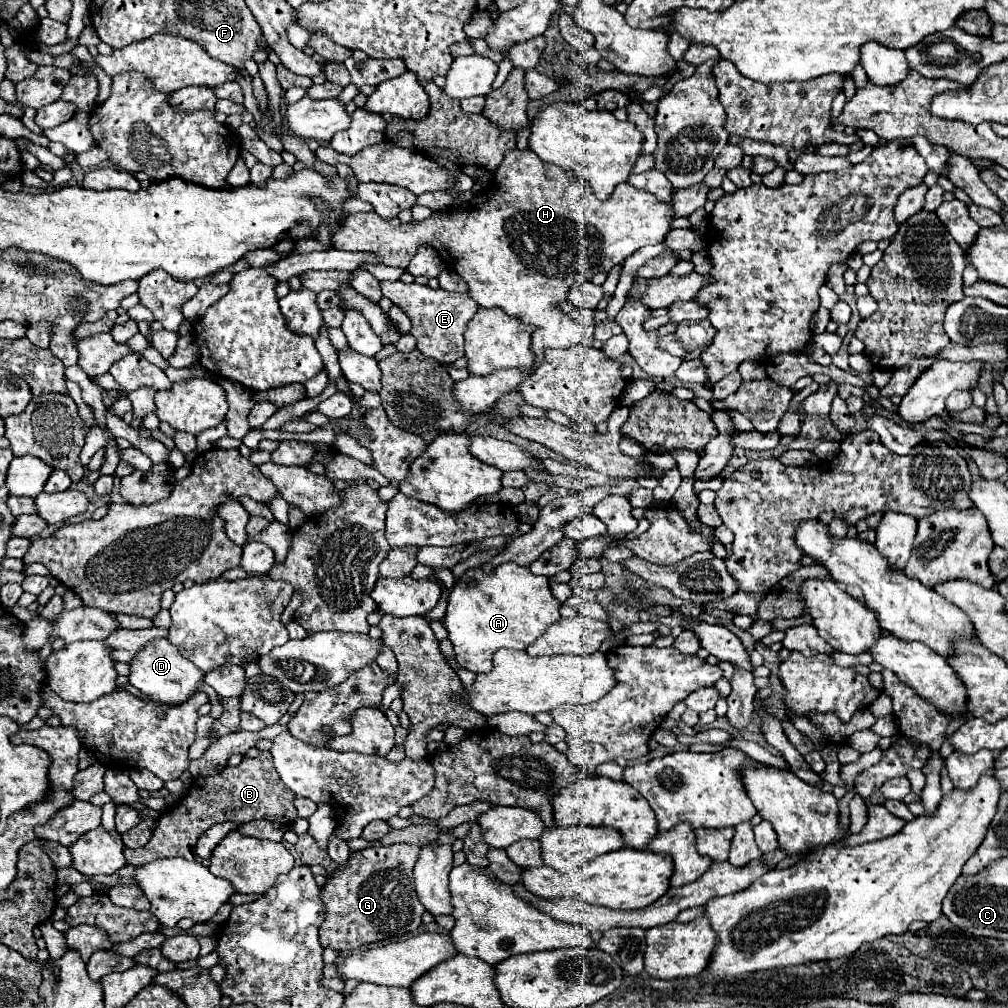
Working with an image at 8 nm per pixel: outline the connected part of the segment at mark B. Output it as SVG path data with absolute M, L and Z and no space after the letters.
M260 752L258 758L244 756L238 766L226 766L214 776L196 778L188 794L182 798L182 802L160 816L150 842L138 850L126 848L124 856L128 864L134 866L142 866L146 862L158 858L172 858L172 856L196 860L198 856L194 854L194 846L200 834L214 824L228 822L228 820L236 824L246 824L250 820L262 818L262 820L278 822L282 826L290 826L298 818L294 798L296 794L288 786L284 786L284 782L278 778L278 772L272 766L270 752Z

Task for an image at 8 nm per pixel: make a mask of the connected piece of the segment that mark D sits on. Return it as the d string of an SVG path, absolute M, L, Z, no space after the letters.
M156 640L148 644L144 650L140 650L132 664L130 664L130 684L138 688L144 696L148 696L154 702L164 704L182 704L188 698L192 698L196 692L200 692L200 684L204 680L204 672L198 670L190 660L186 660L174 644L168 640Z

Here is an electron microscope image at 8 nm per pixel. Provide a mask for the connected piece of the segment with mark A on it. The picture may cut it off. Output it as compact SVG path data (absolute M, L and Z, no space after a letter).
M504 562L490 574L482 568L466 570L448 594L448 608L442 624L448 630L458 664L474 674L484 674L492 670L492 656L496 650L526 650L550 624L558 622L560 606L562 604L550 592L546 576L536 576L530 568L518 566L516 562Z

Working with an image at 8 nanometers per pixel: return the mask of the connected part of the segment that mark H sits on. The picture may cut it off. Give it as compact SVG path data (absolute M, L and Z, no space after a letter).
M514 148L514 150L510 150L510 154L506 154L506 158L502 160L502 166L498 166L498 170L494 172L492 186L490 186L484 194L474 196L470 202L464 202L464 204L460 204L460 206L448 208L448 210L444 210L444 212L434 212L428 220L422 220L422 222L408 222L408 224L402 224L398 218L378 218L378 214L374 214L374 212L352 214L350 218L344 220L344 226L336 232L336 236L332 236L332 242L336 242L336 248L338 248L338 250L378 254L378 256L382 258L382 264L394 266L394 268L402 268L402 270L408 268L412 256L418 252L420 246L424 246L424 244L426 244L426 246L432 246L432 248L440 254L440 258L446 262L446 266L448 266L450 270L458 272L458 274L466 280L466 284L470 286L470 298L472 298L478 306L482 306L482 308L498 306L498 308L502 308L506 314L512 314L512 316L520 318L524 324L534 324L534 326L538 328L538 330L534 332L534 338L532 338L532 344L530 344L530 346L532 346L530 350L532 350L532 354L534 354L534 366L532 366L530 372L524 372L524 370L515 368L501 369L496 370L494 374L488 374L488 376L468 376L466 380L456 382L456 386L454 386L454 396L456 396L456 400L462 404L464 410L468 410L468 412L472 412L472 414L478 414L478 412L488 410L490 406L494 406L502 394L508 394L510 390L516 390L518 384L522 384L522 380L528 378L528 376L534 372L534 368L538 368L538 366L542 364L542 358L544 358L544 350L546 350L546 348L570 348L570 346L578 346L578 344L590 344L590 342L592 342L592 336L588 334L588 330L586 330L584 326L580 326L578 322L572 322L572 318L568 318L568 316L562 314L562 312L548 312L548 310L552 310L554 304L566 300L566 292L568 292L568 288L570 288L572 284L578 284L578 282L584 282L584 280L592 280L598 272L610 272L612 266L622 264L630 254L634 254L638 248L642 248L642 246L646 246L646 244L660 244L660 242L664 242L664 240L666 240L666 234L672 230L672 220L674 220L674 210L670 210L670 204L660 202L656 196L652 196L652 194L648 194L648 192L644 192L644 190L638 190L638 188L634 188L634 186L630 186L630 184L618 184L616 190L612 192L612 198L602 202L602 200L598 200L598 198L594 196L590 184L588 184L586 180L580 180L580 178L576 178L574 174L570 174L570 170L562 170L560 166L542 162L538 156L532 154L530 148L528 148L528 150L518 150L518 148Z

